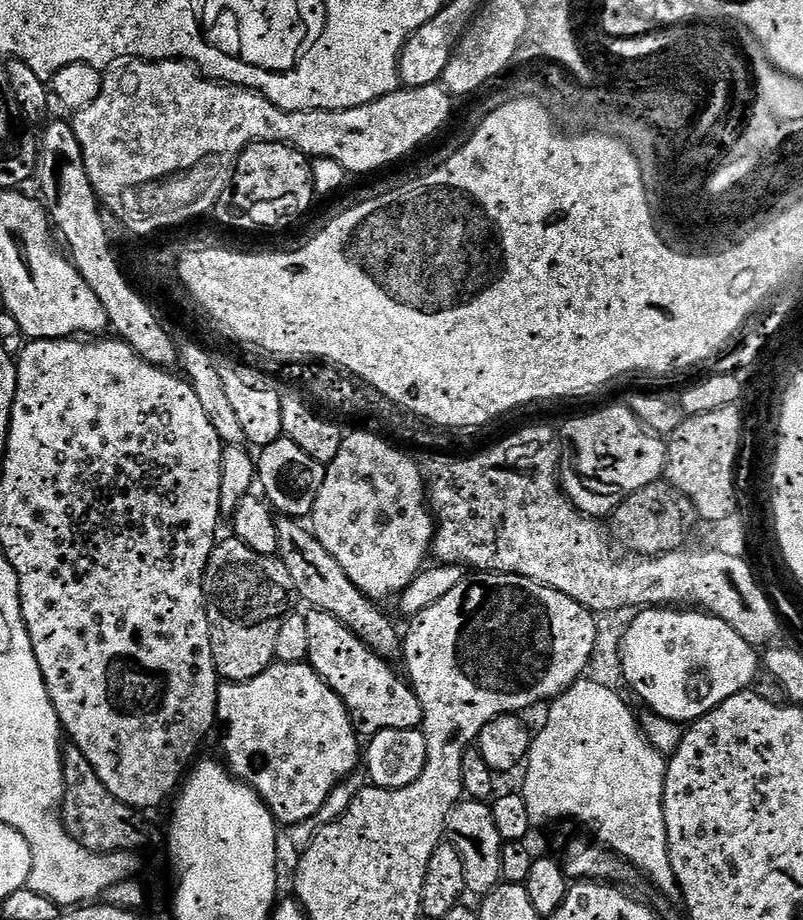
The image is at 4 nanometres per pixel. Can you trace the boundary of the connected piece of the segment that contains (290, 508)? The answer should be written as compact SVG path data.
M283 438L259 449L255 462L259 491L281 517L311 517L314 502L318 502L318 490L322 490L326 465L314 462L310 454L305 454L294 442Z

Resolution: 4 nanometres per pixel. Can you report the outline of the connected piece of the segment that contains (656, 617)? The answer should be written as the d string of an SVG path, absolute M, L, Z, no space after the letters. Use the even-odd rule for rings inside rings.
M649 606L640 610L620 646L627 687L631 690L633 688L652 707L649 709L655 715L677 722L698 720L726 702L726 698L749 691L755 685L762 668L757 649L726 622L703 610L684 611L688 610L669 610L664 606Z

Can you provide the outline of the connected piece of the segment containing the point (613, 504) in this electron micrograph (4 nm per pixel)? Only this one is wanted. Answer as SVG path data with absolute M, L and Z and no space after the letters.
M623 403L600 408L589 416L576 416L562 428L562 459L560 483L568 502L579 512L593 518L604 518L615 511L623 500L644 486L659 481L668 467L668 445L655 432L648 431L644 423Z

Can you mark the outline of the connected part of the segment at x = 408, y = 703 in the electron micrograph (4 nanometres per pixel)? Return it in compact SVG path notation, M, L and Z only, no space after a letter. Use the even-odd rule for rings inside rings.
M315 610L307 613L310 650L307 663L342 698L352 716L352 725L361 737L371 738L382 730L419 729L424 711L416 690L391 668L389 661L372 651L338 618Z

